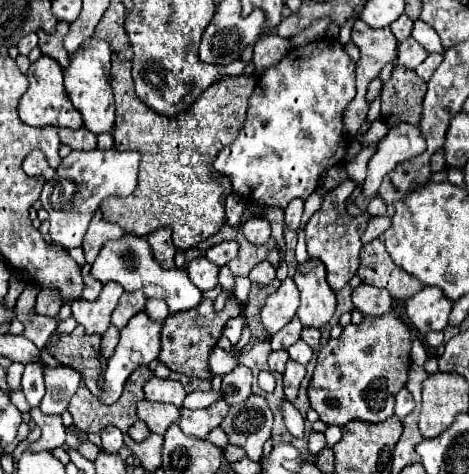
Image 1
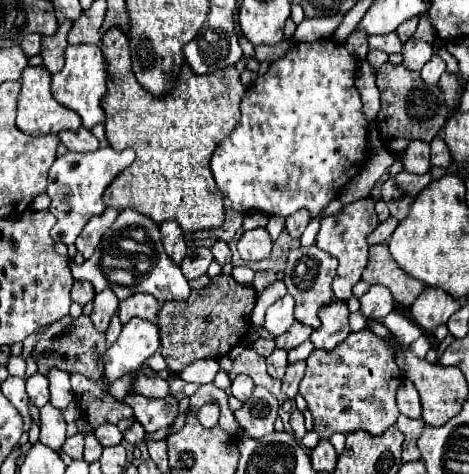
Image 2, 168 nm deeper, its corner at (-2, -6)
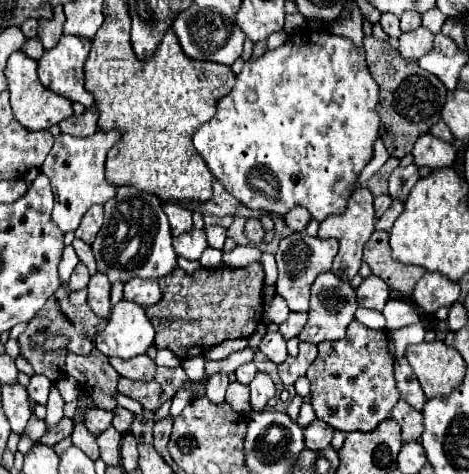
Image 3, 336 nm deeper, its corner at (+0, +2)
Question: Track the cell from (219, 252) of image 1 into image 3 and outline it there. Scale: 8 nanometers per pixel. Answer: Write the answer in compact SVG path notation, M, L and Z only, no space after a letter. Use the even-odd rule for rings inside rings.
M210 226L204 230L206 232L206 238L208 238L208 244L216 250L222 250L224 248L224 242L226 242L226 228L222 226Z

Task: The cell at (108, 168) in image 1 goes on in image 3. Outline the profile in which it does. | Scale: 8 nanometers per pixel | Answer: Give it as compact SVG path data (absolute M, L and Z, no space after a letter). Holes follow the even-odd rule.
M94 132L88 138L74 138L70 134L60 134L56 136L54 148L46 156L42 164L42 174L50 178L50 186L54 192L54 212L52 212L52 222L62 230L62 232L74 232L84 216L84 212L94 206L94 204L106 204L108 200L114 198L116 188L112 188L106 178L104 178L104 162L108 150L120 140L120 132Z

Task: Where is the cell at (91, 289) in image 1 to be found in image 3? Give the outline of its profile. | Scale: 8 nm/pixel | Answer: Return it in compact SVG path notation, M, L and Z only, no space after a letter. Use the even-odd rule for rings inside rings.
M80 262L80 264L76 266L76 270L72 272L72 276L70 276L68 288L70 288L70 290L82 290L82 288L88 286L88 280L90 280L90 274L88 274L86 266Z

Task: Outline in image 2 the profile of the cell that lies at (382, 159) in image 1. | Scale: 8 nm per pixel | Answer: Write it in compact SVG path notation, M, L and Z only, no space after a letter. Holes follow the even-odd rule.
M414 140L404 156L400 158L404 162L404 168L406 172L412 172L412 174L426 174L430 170L430 146L426 142L420 142L420 140Z

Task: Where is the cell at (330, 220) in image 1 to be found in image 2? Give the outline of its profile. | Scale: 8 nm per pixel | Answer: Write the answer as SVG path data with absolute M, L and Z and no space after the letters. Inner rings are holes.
M370 198L346 204L344 210L338 216L328 216L326 220L322 220L318 238L316 238L316 246L330 252L332 256L338 258L338 274L334 278L334 296L338 300L348 300L352 296L352 288L354 284L362 278L362 270L366 268L368 262L368 234L374 232L378 226L378 216L374 212L374 202Z

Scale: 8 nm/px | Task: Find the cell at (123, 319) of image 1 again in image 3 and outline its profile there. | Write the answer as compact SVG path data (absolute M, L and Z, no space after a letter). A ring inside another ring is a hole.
M128 280L124 284L124 300L130 300L142 308L148 308L160 300L158 282L146 280Z

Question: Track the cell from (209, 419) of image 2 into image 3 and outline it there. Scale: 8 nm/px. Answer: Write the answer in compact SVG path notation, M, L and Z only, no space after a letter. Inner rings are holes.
M212 374L210 380L208 380L208 386L206 386L206 398L212 404L222 404L226 388L228 388L228 376L224 376L224 374Z

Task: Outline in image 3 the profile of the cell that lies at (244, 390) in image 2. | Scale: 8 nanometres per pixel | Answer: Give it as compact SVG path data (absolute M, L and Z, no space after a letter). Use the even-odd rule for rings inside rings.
M252 362L242 364L234 374L236 374L236 380L238 380L240 384L250 384L250 382L252 382L252 378L256 376L256 366L254 366Z

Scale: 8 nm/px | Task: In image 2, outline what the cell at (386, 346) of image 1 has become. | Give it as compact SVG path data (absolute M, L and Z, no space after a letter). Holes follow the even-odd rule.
M370 330L352 332L332 352L314 350L308 356L308 368L300 382L300 394L308 402L314 416L314 430L320 438L330 438L334 432L350 434L364 430L382 434L398 418L396 390L402 382L402 370L394 360L394 346Z

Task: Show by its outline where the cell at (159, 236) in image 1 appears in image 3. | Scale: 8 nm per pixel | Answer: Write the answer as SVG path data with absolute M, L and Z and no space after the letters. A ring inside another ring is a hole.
M164 204L164 212L170 220L170 228L172 228L172 236L180 236L184 232L188 232L188 228L192 228L192 212L186 210L180 204Z

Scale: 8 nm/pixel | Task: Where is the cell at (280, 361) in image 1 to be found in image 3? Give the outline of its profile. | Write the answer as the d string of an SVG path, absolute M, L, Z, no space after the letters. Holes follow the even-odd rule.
M268 332L264 340L258 346L274 364L282 364L288 356L286 352L286 340L280 336L280 332Z

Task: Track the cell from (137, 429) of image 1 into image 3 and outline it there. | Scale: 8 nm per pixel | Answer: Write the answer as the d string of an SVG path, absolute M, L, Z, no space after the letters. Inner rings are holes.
M118 406L118 408L114 410L114 424L112 424L112 426L114 426L120 434L126 434L126 432L130 430L132 420L134 420L134 414L132 414L130 410Z

